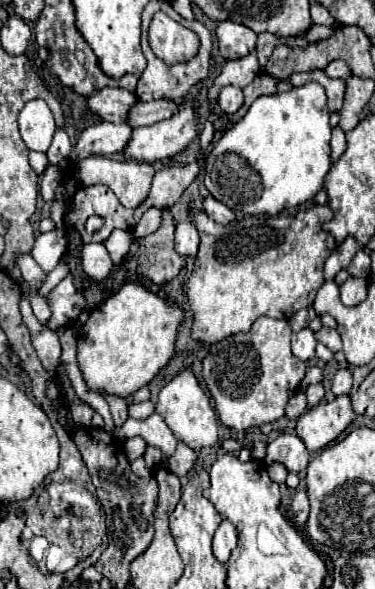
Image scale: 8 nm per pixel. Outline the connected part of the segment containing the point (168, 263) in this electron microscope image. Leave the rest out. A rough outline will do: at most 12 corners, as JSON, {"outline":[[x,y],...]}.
{"outline":[[173,214],[159,230],[133,242],[125,262],[155,284],[185,266],[173,246]]}

